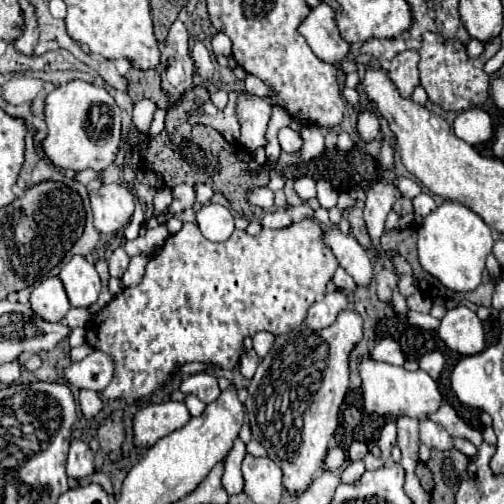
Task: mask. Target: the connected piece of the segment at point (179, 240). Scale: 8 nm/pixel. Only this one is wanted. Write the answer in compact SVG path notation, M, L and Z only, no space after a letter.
M301 219L301 221L295 221L291 223L289 227L283 227L283 229L263 229L257 237L251 237L247 235L245 231L235 231L227 241L223 243L213 243L209 239L205 239L199 231L199 227L195 223L183 223L181 231L171 235L165 245L161 247L161 251L157 255L153 255L145 267L145 275L141 279L141 283L133 285L133 287L125 287L119 295L115 295L111 299L111 303L107 303L99 313L95 313L87 327L85 327L85 341L97 349L97 351L103 351L107 355L111 355L113 363L115 363L115 373L113 373L113 379L111 383L101 391L101 397L103 399L125 399L125 403L135 403L139 399L147 399L151 397L153 393L157 393L175 373L181 365L191 362L202 362L213 365L221 365L223 369L233 369L237 363L239 363L239 355L241 355L241 343L245 337L249 335L255 335L259 331L269 331L273 335L281 335L281 333L289 333L291 329L295 329L297 325L303 323L303 319L307 317L307 309L311 303L323 299L325 295L325 287L327 283L331 281L335 269L339 267L335 255L323 245L321 241L321 225L315 221L315 219Z

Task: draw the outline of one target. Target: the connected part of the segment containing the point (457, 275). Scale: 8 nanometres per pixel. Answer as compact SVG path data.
M457 201L441 203L417 227L417 253L421 267L451 291L473 291L481 283L485 259L493 247L493 229L469 207Z

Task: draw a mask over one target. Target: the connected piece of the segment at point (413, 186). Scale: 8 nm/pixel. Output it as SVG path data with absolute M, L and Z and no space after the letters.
M401 177L401 179L399 179L397 189L399 189L399 193L401 193L403 197L409 197L409 199L413 199L413 197L417 197L417 195L421 193L419 183L417 183L415 179L407 179L407 177Z

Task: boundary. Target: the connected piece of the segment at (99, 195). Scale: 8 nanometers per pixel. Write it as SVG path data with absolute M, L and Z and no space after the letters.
M101 185L95 193L91 193L91 209L93 209L93 225L97 231L111 235L117 229L123 229L135 209L135 201L125 185Z

